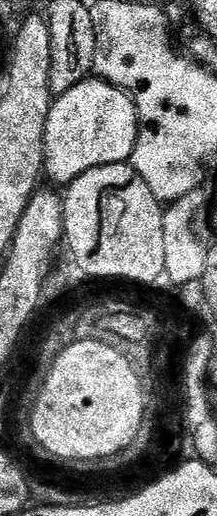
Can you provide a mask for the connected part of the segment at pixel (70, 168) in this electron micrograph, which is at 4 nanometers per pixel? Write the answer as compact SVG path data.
M88 79L58 94L51 102L43 136L46 180L56 181L51 183L66 187L93 167L130 162L138 130L139 116L131 97L107 81Z

